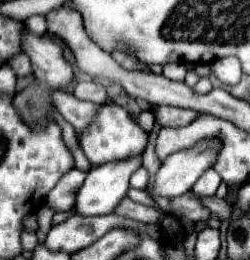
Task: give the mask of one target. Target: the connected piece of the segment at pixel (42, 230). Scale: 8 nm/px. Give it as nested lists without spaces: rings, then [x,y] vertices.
[[[43,205],[43,207],[37,211],[37,221],[39,221],[37,237],[39,237],[41,243],[45,241],[45,235],[47,235],[47,231],[51,229],[51,217],[53,217],[53,213],[55,213],[55,211],[51,211],[51,207],[47,207],[47,205]]]

